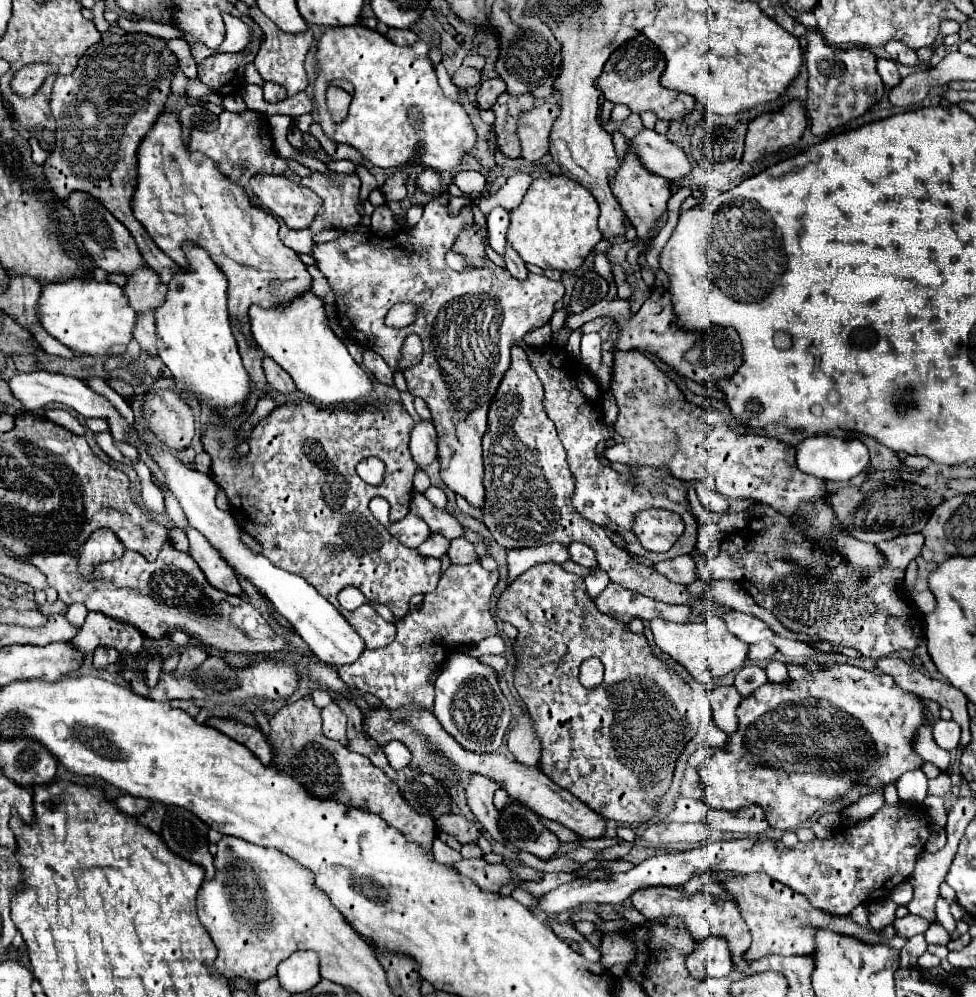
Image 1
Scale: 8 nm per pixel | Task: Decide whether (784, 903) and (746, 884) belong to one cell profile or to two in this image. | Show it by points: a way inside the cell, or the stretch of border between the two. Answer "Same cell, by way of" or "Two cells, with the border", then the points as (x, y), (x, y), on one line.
Same cell, by way of (766, 891)

